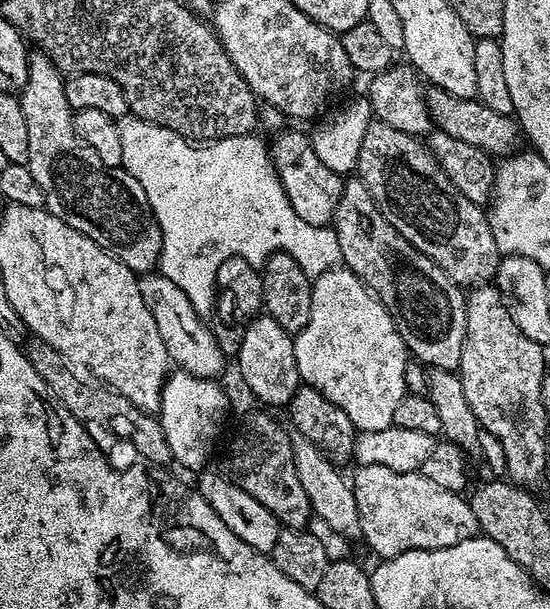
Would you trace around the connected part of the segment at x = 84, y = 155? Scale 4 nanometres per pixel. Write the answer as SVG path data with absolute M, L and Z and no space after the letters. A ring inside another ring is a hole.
M33 50L29 53L29 65L27 66L27 82L19 93L19 99L23 106L23 119L27 122L27 154L29 155L29 169L31 174L35 174L35 182L39 182L39 190L43 190L43 198L45 199L44 207L48 208L51 214L55 214L59 219L72 226L75 230L79 230L83 234L87 234L87 238L91 238L100 248L106 248L115 258L119 258L119 262L123 262L128 268L138 274L144 274L154 271L158 267L161 259L161 231L157 225L157 219L153 216L151 206L147 202L147 194L143 190L143 186L139 186L139 182L135 182L135 178L131 178L131 174L127 174L125 169L108 168L99 162L99 154L95 154L95 150L88 148L81 139L75 134L75 126L73 125L73 114L75 109L67 102L67 94L65 93L65 76L51 62L51 58L47 58L47 54L43 54L40 50Z

